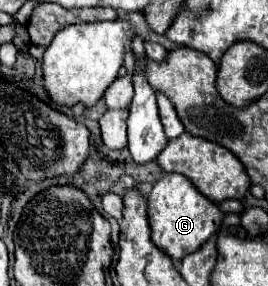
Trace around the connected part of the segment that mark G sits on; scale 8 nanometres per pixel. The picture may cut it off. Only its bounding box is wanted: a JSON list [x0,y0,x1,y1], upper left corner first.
[147,174,223,260]

